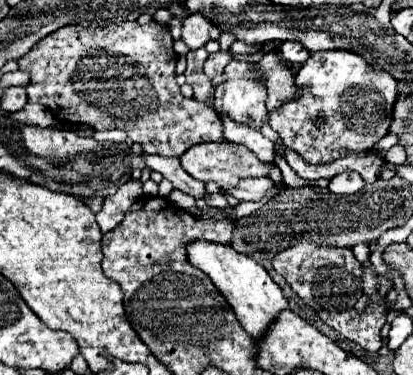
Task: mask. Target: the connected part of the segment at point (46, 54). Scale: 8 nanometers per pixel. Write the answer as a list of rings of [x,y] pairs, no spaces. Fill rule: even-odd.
[[[155,20],[145,25],[136,21],[103,27],[67,25],[35,43],[17,63],[31,75],[25,87],[29,103],[45,105],[57,121],[85,123],[97,131],[123,129],[131,141],[143,145],[145,153],[181,157],[191,145],[223,141],[223,131],[221,119],[211,107],[181,95],[175,81],[178,57],[173,43],[168,25]],[[105,33],[113,33],[113,37],[103,39]],[[115,57],[121,57],[121,71],[113,63]]]

